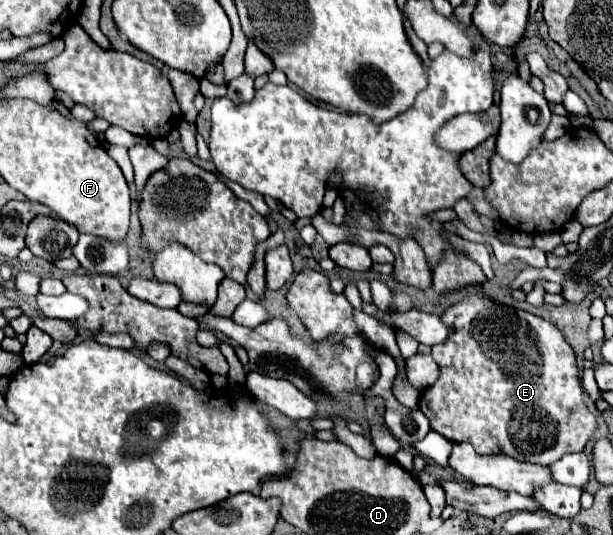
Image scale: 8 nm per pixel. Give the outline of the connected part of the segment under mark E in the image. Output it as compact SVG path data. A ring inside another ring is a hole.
M483 291L479 293L471 293L467 295L463 301L451 305L443 315L441 319L453 327L449 339L443 343L443 345L435 345L431 355L433 359L437 361L437 365L441 367L441 375L439 379L427 387L423 393L421 393L421 399L419 399L419 407L421 411L425 413L425 417L431 421L431 429L441 433L445 439L449 441L465 441L465 443L471 443L475 447L475 451L479 455L499 455L499 453L505 453L505 455L511 455L519 461L525 461L525 463L541 463L541 465L551 465L555 461L559 461L559 457L567 455L567 453L575 453L575 451L583 451L585 443L589 441L589 437L597 431L597 419L595 415L589 411L587 403L585 403L585 393L583 393L583 387L579 383L579 373L577 373L577 363L575 363L575 353L573 349L569 347L569 343L565 341L565 337L561 335L561 331L551 323L551 321L545 321L529 311L523 311L523 309L513 309L511 307L511 313L507 313L509 307L503 305L503 303L497 303L493 301L491 297L487 297Z

